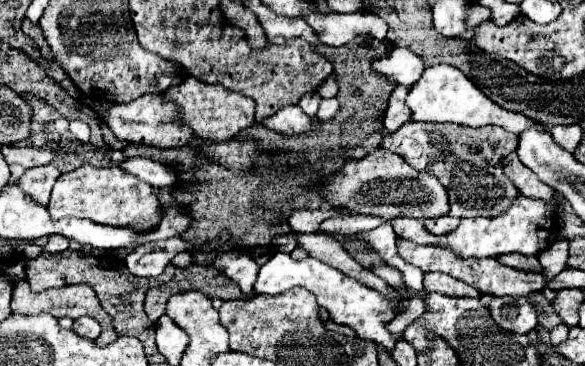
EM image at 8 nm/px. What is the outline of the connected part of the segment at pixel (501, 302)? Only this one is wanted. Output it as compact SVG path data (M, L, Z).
M493 297L489 309L493 319L511 333L527 335L537 327L537 311L527 297Z

